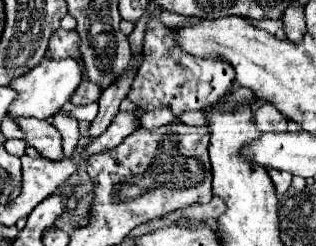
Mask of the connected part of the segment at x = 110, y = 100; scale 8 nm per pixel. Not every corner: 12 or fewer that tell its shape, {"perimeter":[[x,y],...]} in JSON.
{"perimeter":[[129,70],[99,98],[89,138],[103,134],[119,112],[133,76]]}

